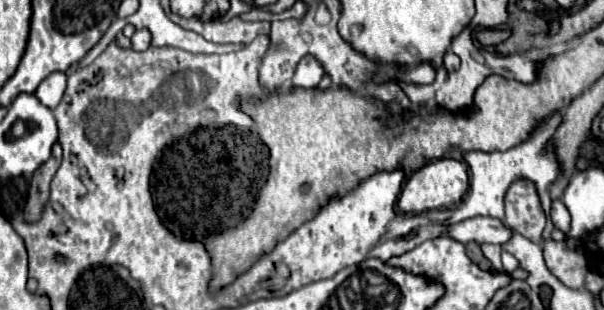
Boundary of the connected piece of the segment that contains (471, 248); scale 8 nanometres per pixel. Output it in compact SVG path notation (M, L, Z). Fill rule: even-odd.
M467 243L467 255L469 255L469 259L471 259L477 267L481 267L481 269L485 269L485 271L491 269L491 263L489 263L487 257L481 253L481 245L479 245L479 243Z

